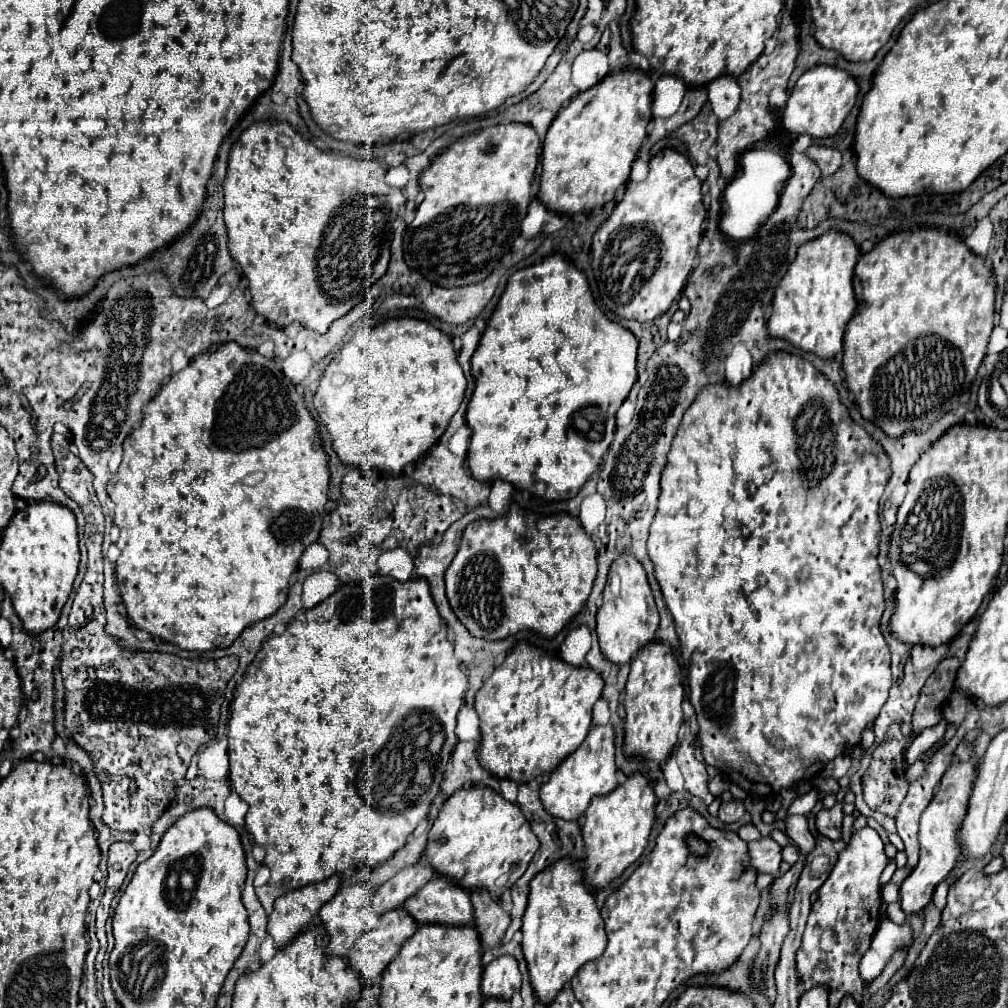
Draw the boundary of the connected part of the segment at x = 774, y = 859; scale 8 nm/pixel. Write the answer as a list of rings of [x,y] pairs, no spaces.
[[[761,837],[757,841],[749,843],[749,855],[751,855],[751,867],[757,873],[771,873],[779,875],[779,863],[781,863],[781,845],[773,841],[771,837]]]

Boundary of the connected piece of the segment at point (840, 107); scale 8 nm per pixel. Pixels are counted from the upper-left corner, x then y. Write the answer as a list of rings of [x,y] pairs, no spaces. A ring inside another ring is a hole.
[[[815,65],[799,77],[783,109],[783,127],[797,135],[807,133],[811,137],[831,137],[841,129],[845,117],[851,113],[857,93],[859,85],[855,77],[851,77],[845,69],[831,65]]]

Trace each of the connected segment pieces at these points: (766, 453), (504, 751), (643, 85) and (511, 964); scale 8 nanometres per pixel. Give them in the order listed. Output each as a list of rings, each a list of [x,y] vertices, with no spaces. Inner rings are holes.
[[[777,351],[777,353],[769,353],[755,369],[753,373],[739,385],[733,387],[725,381],[721,383],[713,383],[713,385],[705,385],[699,393],[697,399],[691,403],[691,407],[685,411],[683,421],[679,425],[679,431],[671,443],[671,451],[667,457],[667,465],[663,469],[661,475],[661,497],[659,497],[659,505],[657,505],[657,513],[655,519],[651,523],[651,533],[649,533],[649,541],[647,541],[647,551],[649,557],[655,565],[655,577],[657,583],[661,585],[663,591],[663,599],[665,605],[669,607],[673,621],[675,621],[675,629],[677,629],[677,637],[679,637],[679,645],[681,645],[681,657],[683,663],[689,671],[689,697],[697,715],[697,723],[699,723],[699,741],[701,741],[701,749],[703,749],[703,757],[709,765],[719,767],[723,773],[727,773],[731,777],[731,781],[735,785],[739,785],[741,789],[745,789],[751,795],[759,795],[759,797],[767,797],[767,795],[775,795],[781,789],[793,787],[793,783],[797,783],[799,779],[809,779],[813,775],[817,775],[825,763],[829,763],[831,759],[843,755],[843,753],[851,753],[859,743],[861,743],[861,733],[873,725],[873,721],[877,719],[881,707],[885,705],[889,687],[891,687],[891,651],[881,635],[879,629],[879,621],[885,609],[885,601],[883,601],[883,581],[881,581],[881,569],[877,565],[877,555],[879,555],[879,539],[881,539],[881,521],[879,521],[879,501],[881,495],[889,483],[891,477],[891,459],[885,453],[885,449],[881,447],[879,441],[875,441],[861,425],[857,425],[851,415],[849,409],[841,403],[839,391],[837,387],[823,375],[819,373],[813,363],[803,361],[803,357],[787,353],[787,351]]]
[[[527,641],[517,643],[475,695],[475,711],[481,719],[483,735],[479,745],[481,765],[499,779],[513,779],[515,783],[527,783],[539,773],[551,773],[587,737],[593,717],[591,711],[601,693],[603,677],[595,669],[587,665],[573,667],[551,651],[545,651]]]
[[[621,69],[603,77],[597,85],[577,93],[553,119],[543,141],[543,171],[539,201],[557,213],[591,211],[613,201],[615,191],[627,183],[631,163],[653,119],[653,79],[639,69]]]
[[[501,955],[493,959],[483,969],[483,981],[481,991],[485,997],[499,997],[499,999],[511,999],[513,993],[517,993],[521,987],[521,973],[519,963],[511,955]]]

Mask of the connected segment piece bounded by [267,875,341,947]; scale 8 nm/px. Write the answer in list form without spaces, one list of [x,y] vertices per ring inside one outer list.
[[[333,875],[277,897],[267,925],[267,933],[275,939],[275,945],[283,947],[295,935],[305,931],[317,917],[321,905],[327,903],[339,891],[339,887],[341,877]]]

